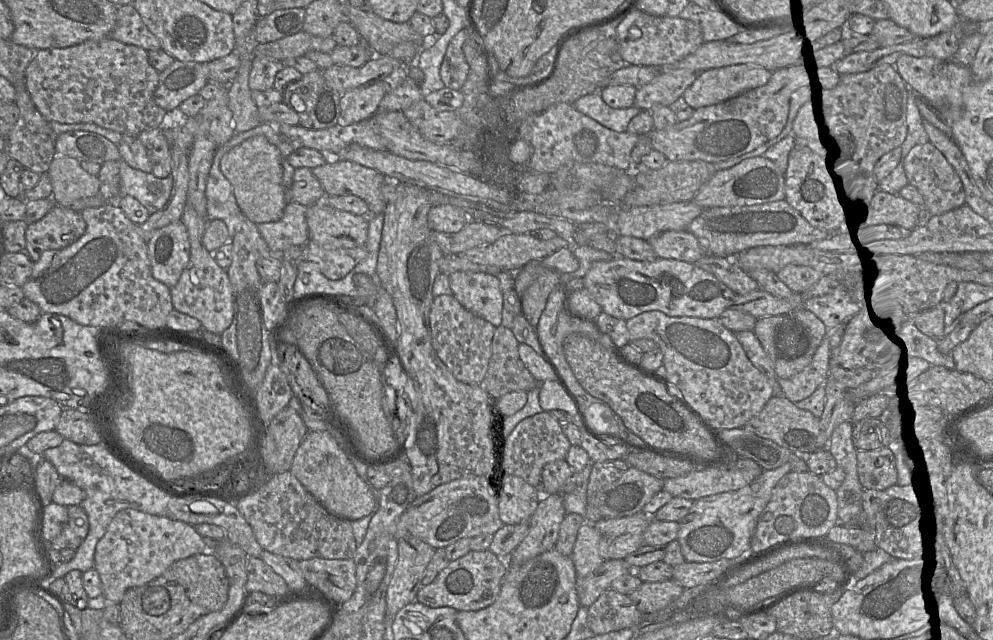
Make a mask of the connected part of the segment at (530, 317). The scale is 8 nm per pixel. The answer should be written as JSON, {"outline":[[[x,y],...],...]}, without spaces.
{"outline":[[[547,269],[534,279],[521,296],[521,311],[528,322],[535,328],[544,311],[551,290],[560,282],[559,273]]]}

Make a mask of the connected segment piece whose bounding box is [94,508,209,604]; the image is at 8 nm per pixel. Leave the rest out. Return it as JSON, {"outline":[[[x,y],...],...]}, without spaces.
{"outline":[[[125,508],[117,512],[98,541],[94,568],[99,573],[103,599],[120,604],[129,588],[150,582],[178,560],[208,552],[204,538],[194,525],[168,516]]]}

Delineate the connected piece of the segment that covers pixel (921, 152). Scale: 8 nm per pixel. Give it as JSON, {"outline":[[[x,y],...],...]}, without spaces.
{"outline":[[[929,141],[915,145],[904,160],[908,184],[918,189],[924,198],[923,209],[932,216],[946,213],[966,204],[962,181],[945,156]]]}

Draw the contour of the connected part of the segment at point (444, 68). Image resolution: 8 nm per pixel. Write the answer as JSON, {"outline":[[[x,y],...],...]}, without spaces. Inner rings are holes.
{"outline":[[[465,27],[452,38],[447,47],[440,67],[440,77],[446,88],[461,90],[467,79],[469,64],[463,52],[466,39],[467,30]]]}

